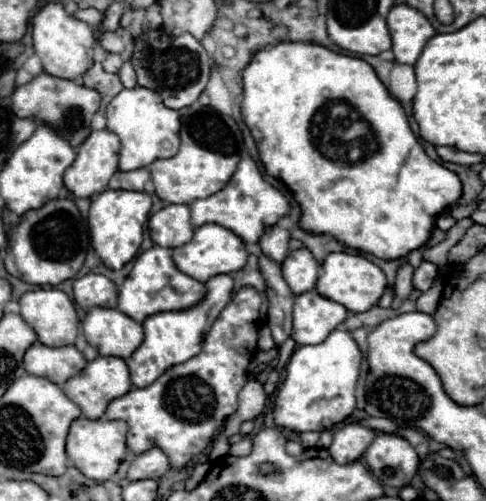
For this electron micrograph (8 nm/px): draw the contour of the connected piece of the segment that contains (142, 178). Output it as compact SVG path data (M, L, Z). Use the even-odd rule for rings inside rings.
M137 169L137 171L117 171L111 177L109 189L125 189L125 191L145 191L145 183L151 179L151 173L147 169Z

